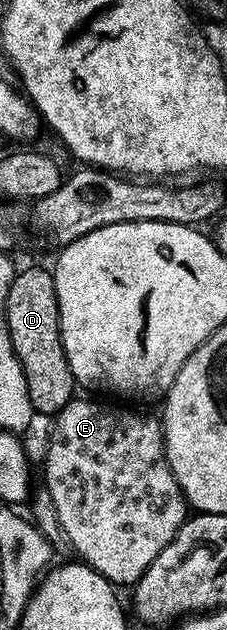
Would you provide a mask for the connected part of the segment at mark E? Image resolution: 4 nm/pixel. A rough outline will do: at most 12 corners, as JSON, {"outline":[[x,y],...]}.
{"outline":[[76,397],[42,463],[63,538],[134,587],[189,517],[158,417]]}

